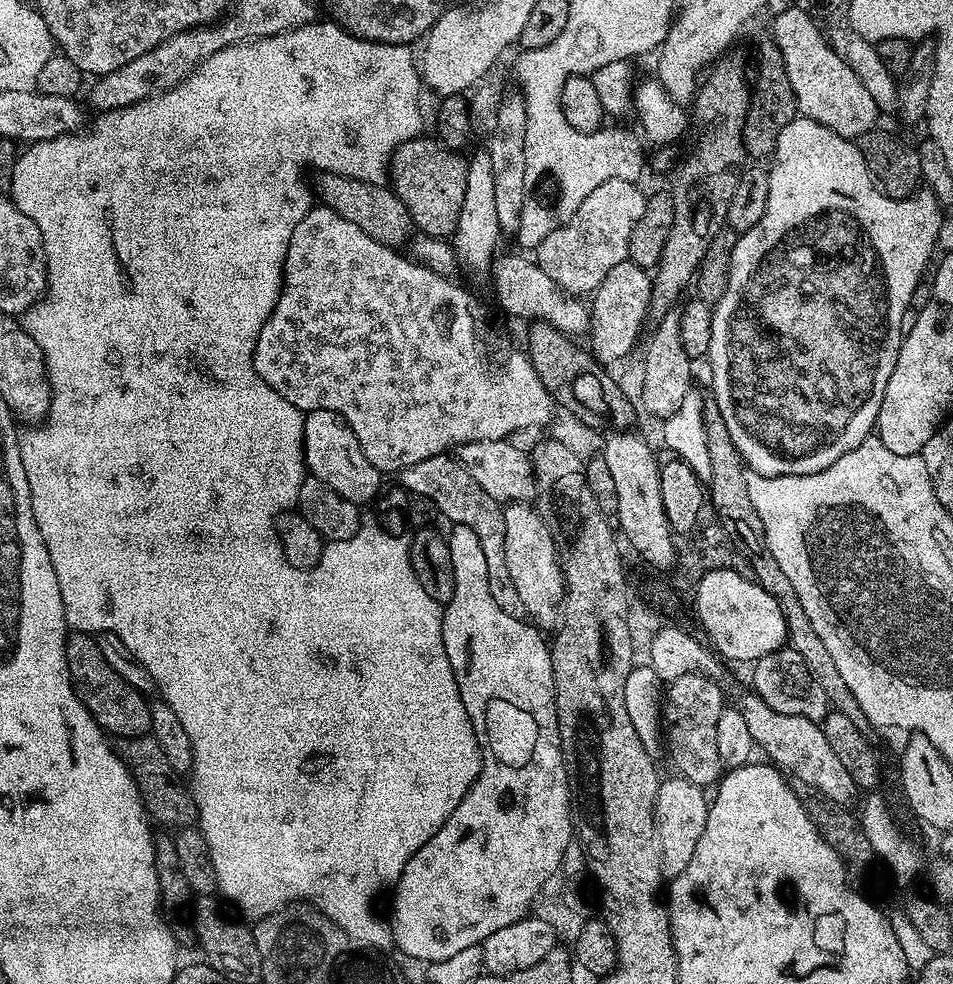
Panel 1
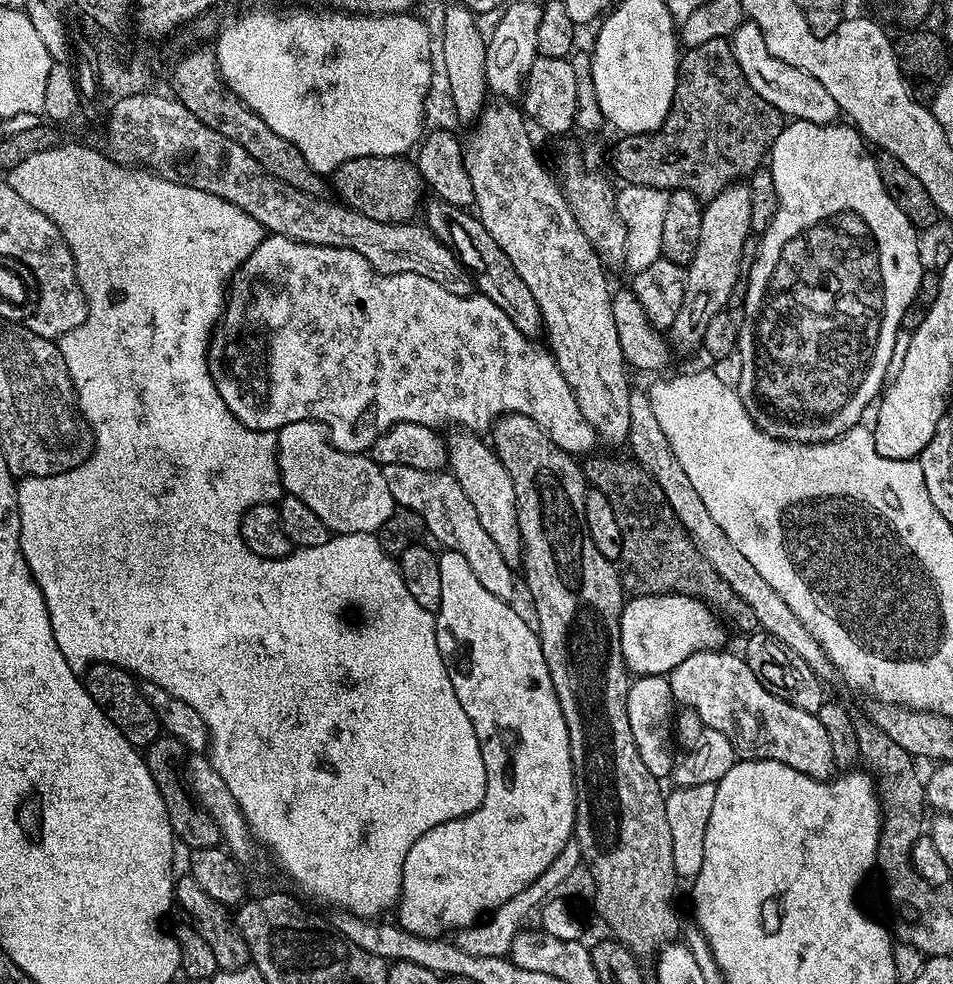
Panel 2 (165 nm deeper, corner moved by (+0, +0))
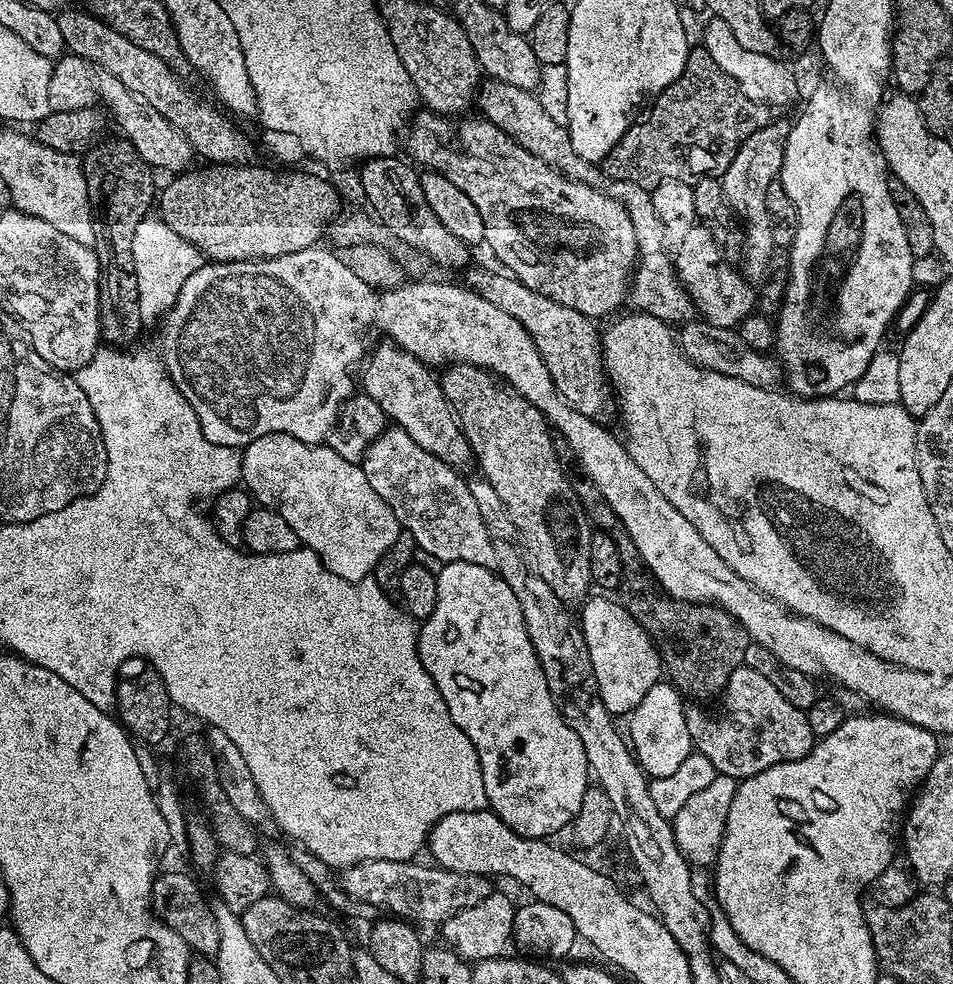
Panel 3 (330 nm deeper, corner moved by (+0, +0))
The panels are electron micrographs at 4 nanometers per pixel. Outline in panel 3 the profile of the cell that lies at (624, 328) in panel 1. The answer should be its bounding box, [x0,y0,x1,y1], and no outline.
[674,222,758,328]

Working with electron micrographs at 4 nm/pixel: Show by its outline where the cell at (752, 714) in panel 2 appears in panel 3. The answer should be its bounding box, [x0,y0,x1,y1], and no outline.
[686,667,814,782]

